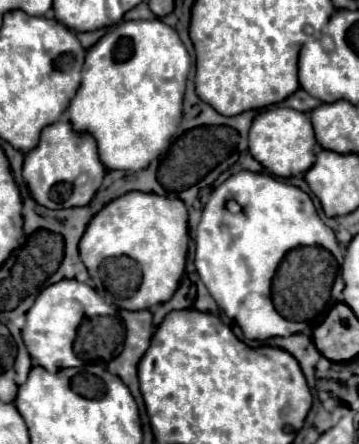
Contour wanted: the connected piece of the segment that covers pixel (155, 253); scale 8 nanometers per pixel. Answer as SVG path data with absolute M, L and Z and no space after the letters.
M127 192L113 202L105 204L89 222L85 234L79 242L79 254L89 270L95 290L101 294L101 278L99 266L105 258L117 258L117 254L125 254L133 264L141 270L141 286L129 298L117 300L119 308L125 310L145 310L155 304L163 304L171 300L175 290L179 288L179 280L185 270L185 258L189 248L189 232L187 232L187 208L179 198L167 198L159 194L143 194L143 192Z

